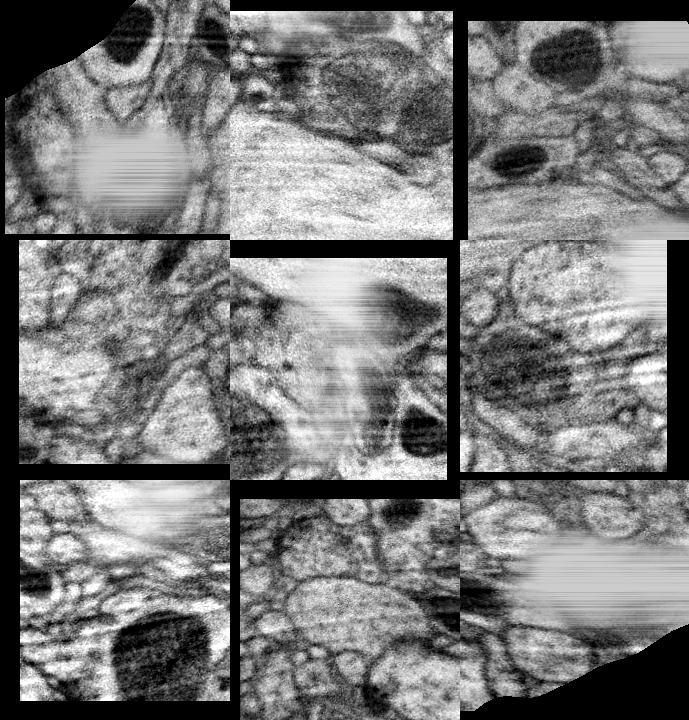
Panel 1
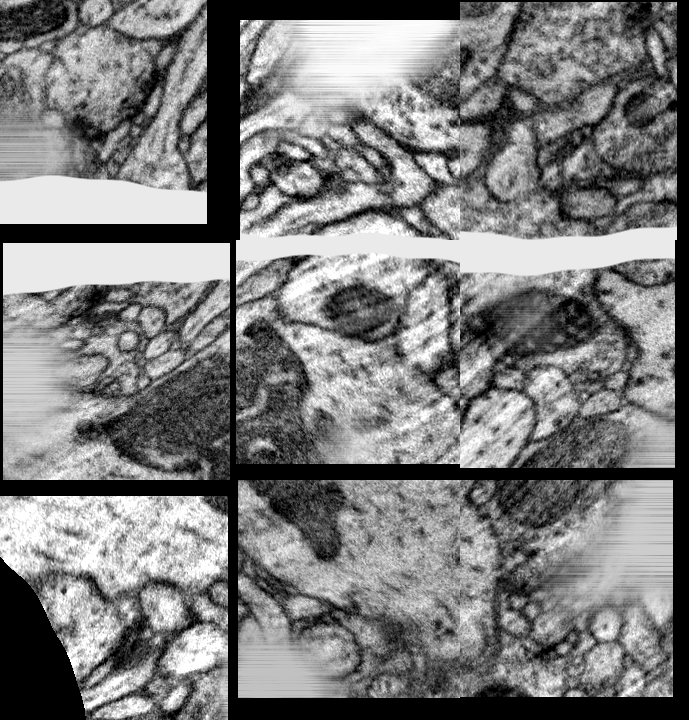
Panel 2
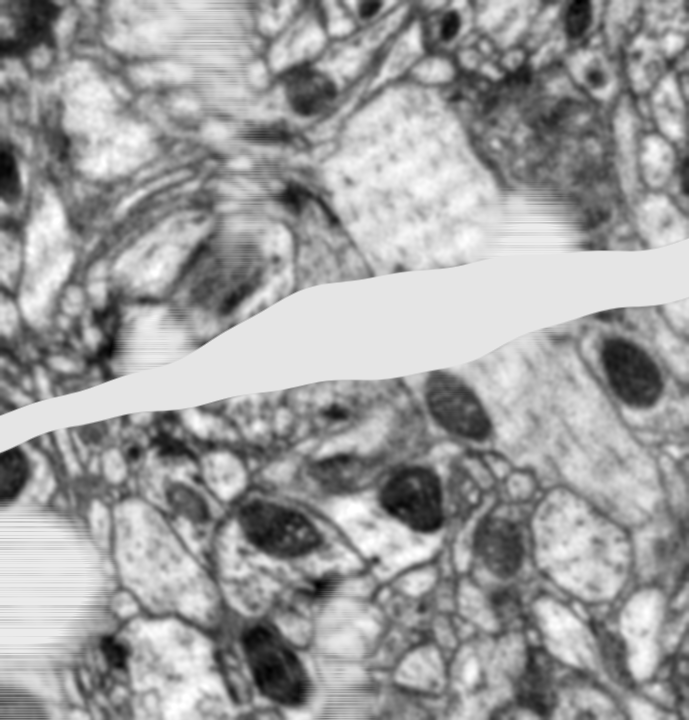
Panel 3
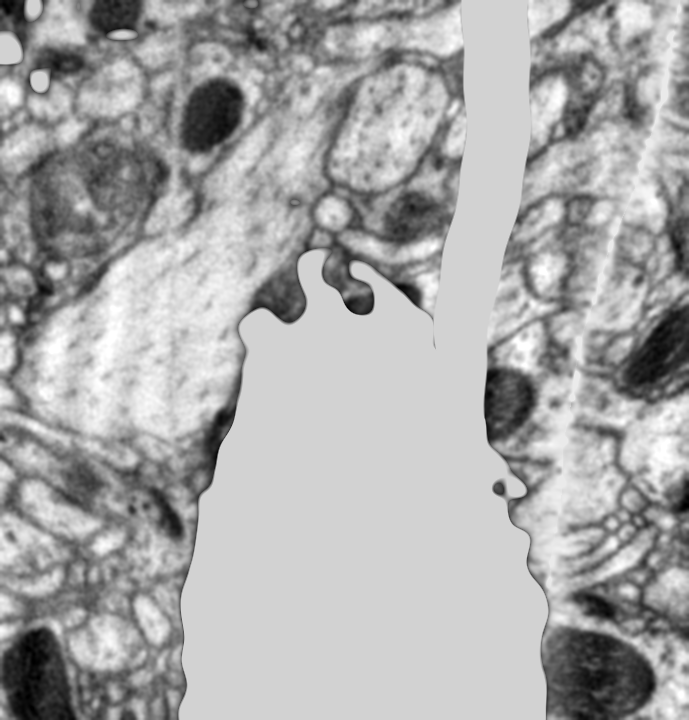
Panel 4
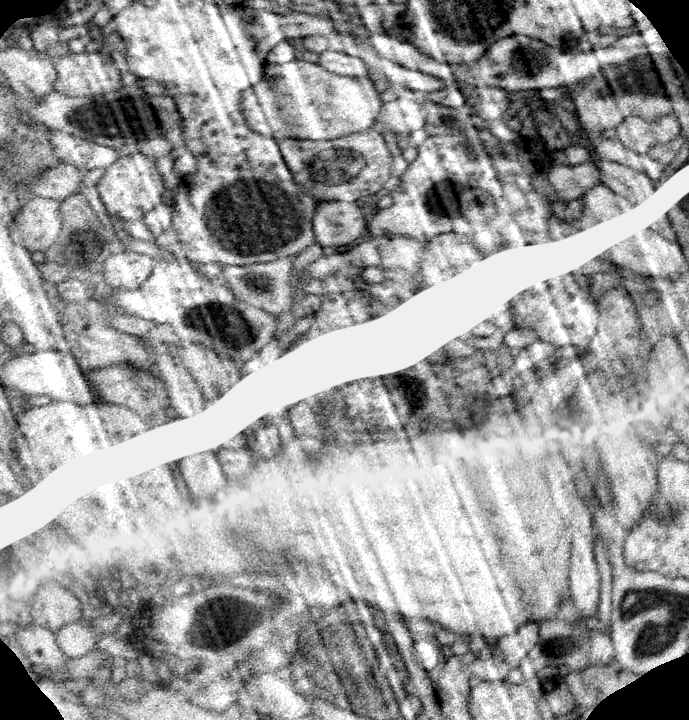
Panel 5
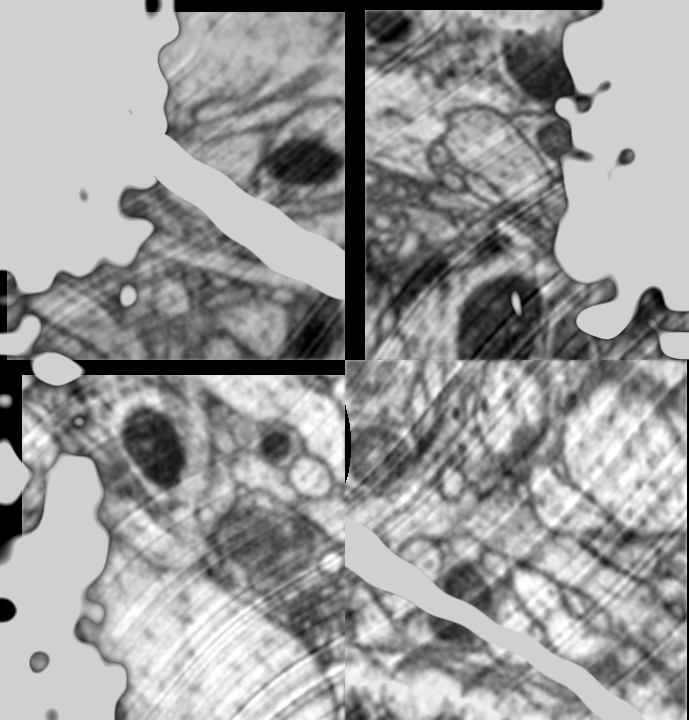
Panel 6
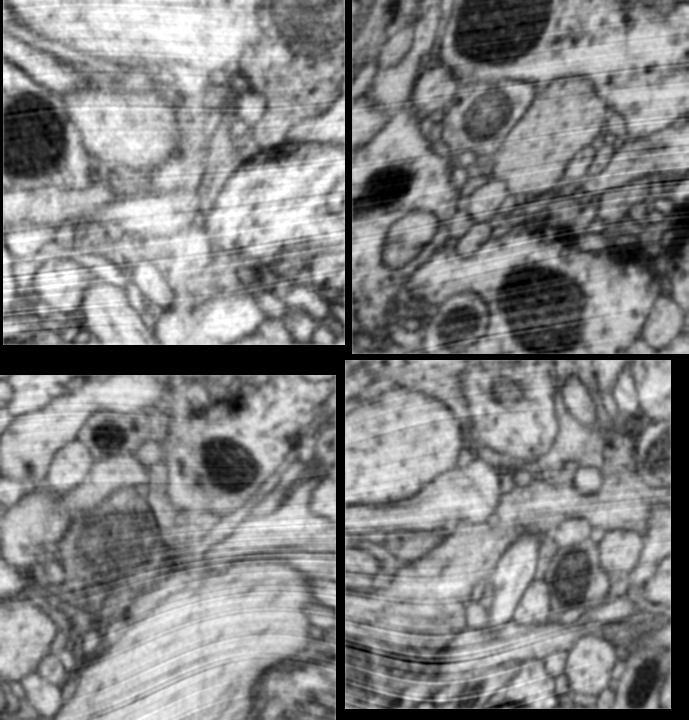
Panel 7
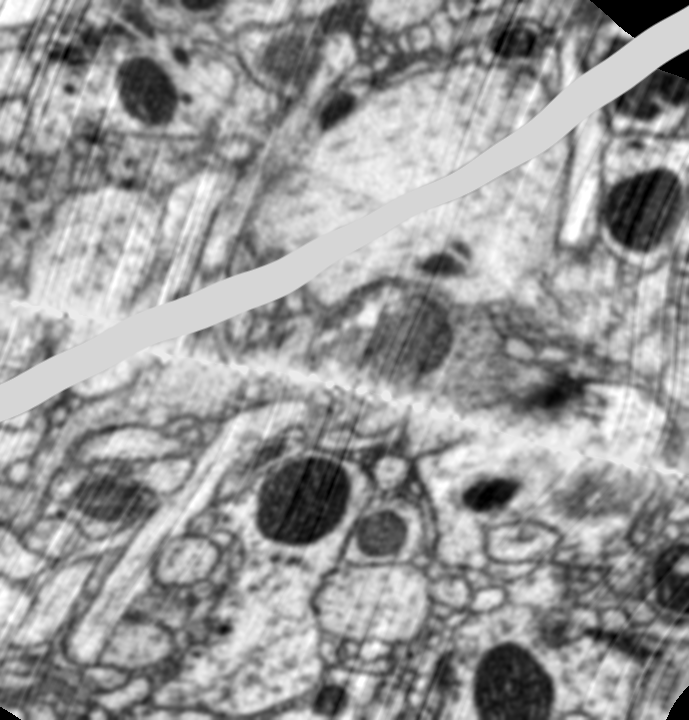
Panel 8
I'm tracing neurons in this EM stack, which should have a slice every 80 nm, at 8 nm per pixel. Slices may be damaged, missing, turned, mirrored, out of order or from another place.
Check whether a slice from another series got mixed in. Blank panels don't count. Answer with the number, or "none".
2

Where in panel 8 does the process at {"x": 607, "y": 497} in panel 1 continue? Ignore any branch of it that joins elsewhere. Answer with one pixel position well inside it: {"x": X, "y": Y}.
{"x": 53, "y": 539}

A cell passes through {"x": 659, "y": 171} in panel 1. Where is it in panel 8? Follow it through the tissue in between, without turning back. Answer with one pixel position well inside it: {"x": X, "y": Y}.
{"x": 12, "y": 71}

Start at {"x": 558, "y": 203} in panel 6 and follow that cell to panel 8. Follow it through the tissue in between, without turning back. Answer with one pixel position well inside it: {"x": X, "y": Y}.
{"x": 450, "y": 592}

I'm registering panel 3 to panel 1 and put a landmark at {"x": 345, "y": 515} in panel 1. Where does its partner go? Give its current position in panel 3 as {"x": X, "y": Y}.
{"x": 217, "y": 488}

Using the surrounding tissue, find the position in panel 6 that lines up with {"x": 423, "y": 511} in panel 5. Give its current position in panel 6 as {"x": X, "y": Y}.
{"x": 186, "y": 685}

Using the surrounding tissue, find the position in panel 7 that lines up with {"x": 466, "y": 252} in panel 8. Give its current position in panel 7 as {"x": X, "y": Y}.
{"x": 193, "y": 11}

